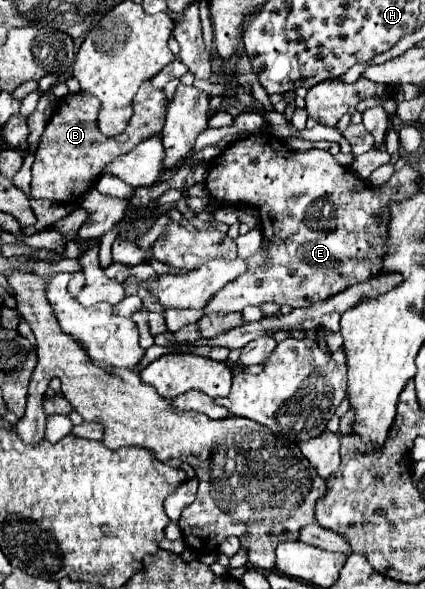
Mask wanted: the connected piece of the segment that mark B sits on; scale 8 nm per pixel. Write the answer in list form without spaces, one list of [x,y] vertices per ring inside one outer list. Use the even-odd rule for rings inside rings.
[[[143,82],[137,96],[135,96],[135,108],[133,116],[127,124],[127,128],[115,136],[107,138],[97,128],[97,112],[101,108],[101,102],[97,96],[79,92],[79,94],[67,94],[65,98],[57,100],[57,106],[47,122],[47,128],[41,136],[39,148],[35,152],[33,162],[33,180],[31,180],[31,198],[35,200],[49,200],[49,202],[75,202],[85,192],[89,192],[95,182],[99,180],[103,168],[111,164],[111,160],[131,152],[135,144],[145,140],[147,136],[159,134],[163,128],[163,116],[167,110],[167,98],[163,90],[155,90],[151,82]]]

